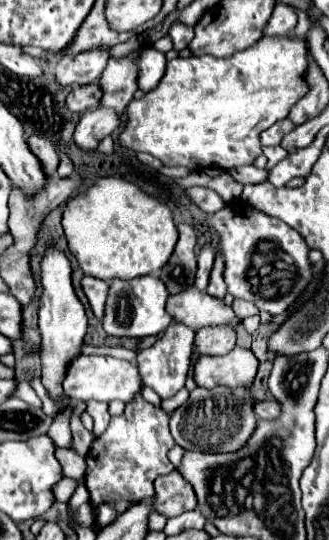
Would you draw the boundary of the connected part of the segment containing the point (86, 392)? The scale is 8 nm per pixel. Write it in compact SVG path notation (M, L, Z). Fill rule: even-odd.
M81 354L71 362L65 382L63 382L63 388L71 400L103 400L103 402L121 400L127 404L141 392L143 384L141 384L141 374L137 370L137 364L119 360L113 356L85 356L85 354Z

